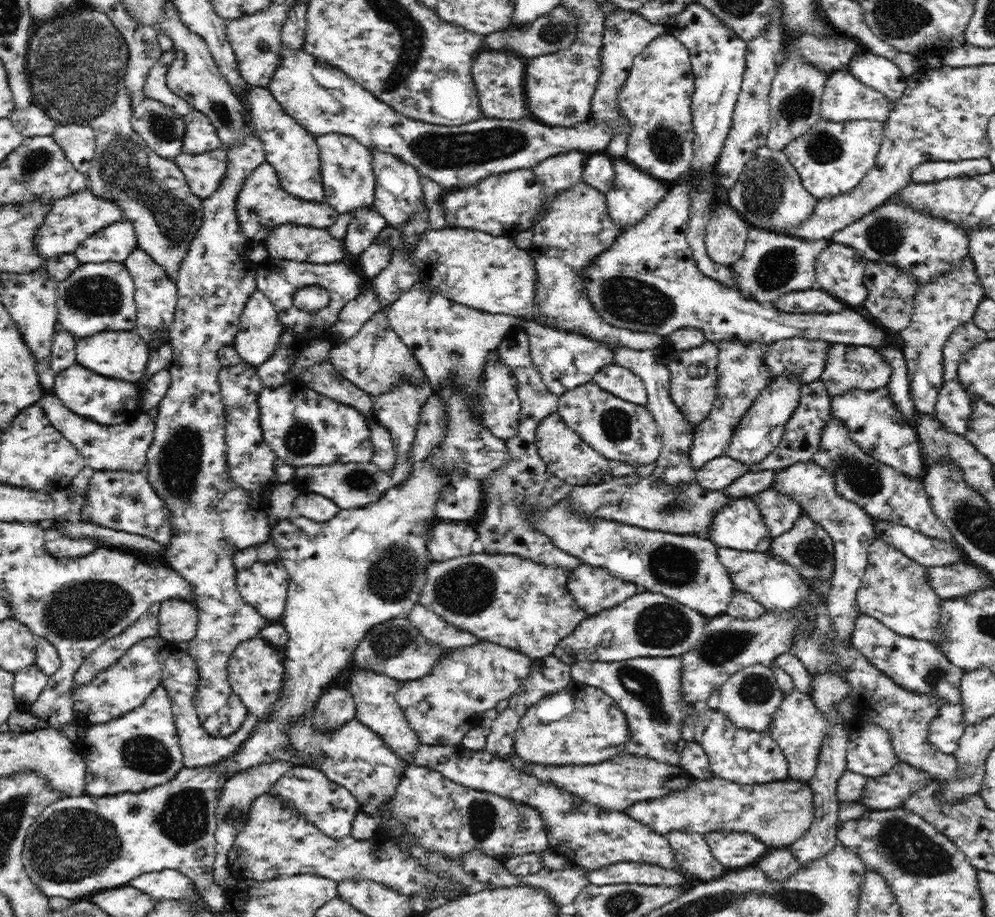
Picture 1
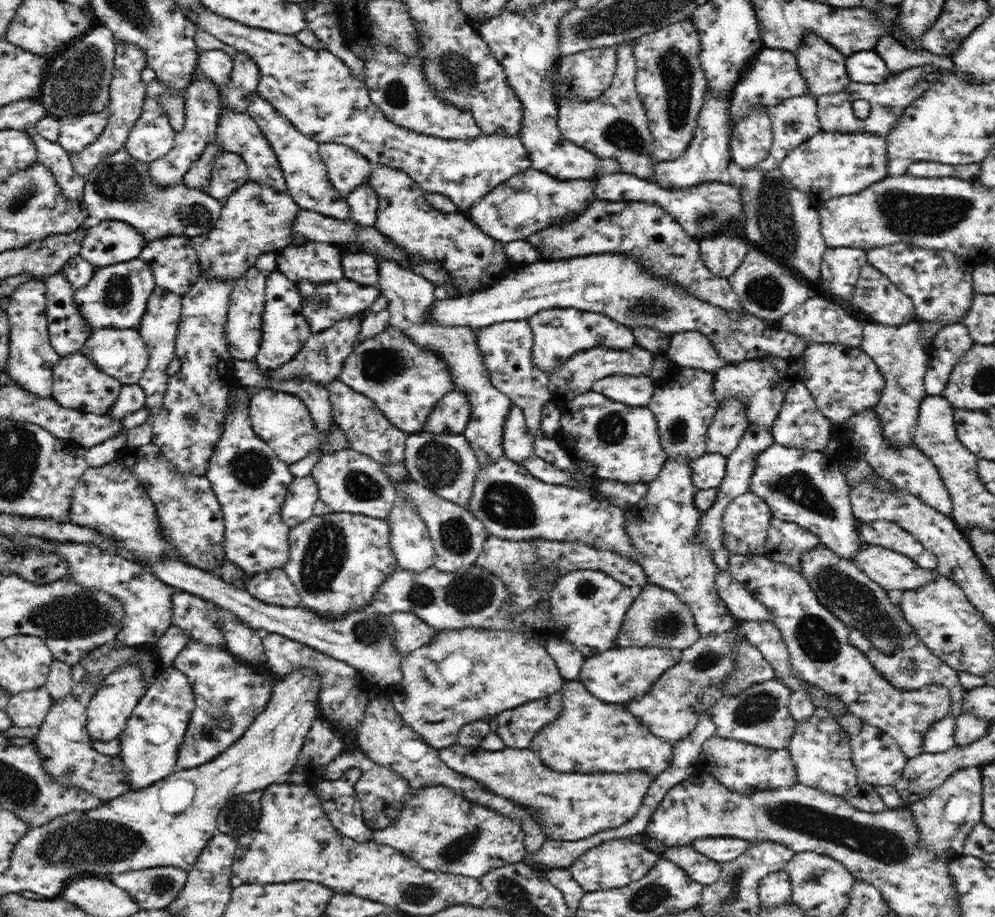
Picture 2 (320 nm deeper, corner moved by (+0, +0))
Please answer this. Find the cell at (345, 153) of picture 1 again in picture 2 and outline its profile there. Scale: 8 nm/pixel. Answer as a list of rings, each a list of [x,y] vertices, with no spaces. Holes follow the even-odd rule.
[[[319,143],[319,154],[332,186],[344,198],[369,182],[374,164],[347,144]]]

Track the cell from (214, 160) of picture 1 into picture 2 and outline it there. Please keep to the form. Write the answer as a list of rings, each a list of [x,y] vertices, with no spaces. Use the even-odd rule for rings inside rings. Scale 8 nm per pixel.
[[[222,151],[213,158],[210,180],[204,192],[218,202],[224,202],[233,190],[249,179],[246,163],[238,154]]]

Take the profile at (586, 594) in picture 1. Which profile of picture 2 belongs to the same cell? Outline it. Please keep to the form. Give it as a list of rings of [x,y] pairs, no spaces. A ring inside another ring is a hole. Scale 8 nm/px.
[[[595,570],[570,571],[557,582],[549,602],[553,606],[553,618],[562,636],[570,641],[585,657],[612,649],[622,618],[634,600],[630,586],[618,582],[613,576]]]

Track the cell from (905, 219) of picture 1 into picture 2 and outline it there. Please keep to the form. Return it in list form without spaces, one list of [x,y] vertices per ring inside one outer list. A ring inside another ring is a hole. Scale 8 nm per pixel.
[[[900,241],[868,248],[866,249],[866,256],[868,263],[885,274],[904,294],[913,300],[919,320],[932,322],[936,318],[956,318],[956,316],[965,314],[970,308],[975,293],[973,290],[973,272],[972,268],[962,260],[962,254],[956,254],[952,250],[936,250],[911,242]]]

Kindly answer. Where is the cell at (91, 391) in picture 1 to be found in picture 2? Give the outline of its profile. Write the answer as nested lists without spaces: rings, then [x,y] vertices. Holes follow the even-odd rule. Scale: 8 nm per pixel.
[[[78,351],[68,357],[62,357],[60,362],[54,366],[51,397],[54,397],[58,404],[66,409],[98,416],[112,415],[114,403],[124,385],[118,378],[101,372],[85,358],[81,351]]]

